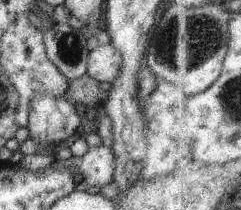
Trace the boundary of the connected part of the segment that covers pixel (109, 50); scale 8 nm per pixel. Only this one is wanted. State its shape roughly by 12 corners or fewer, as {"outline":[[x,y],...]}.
{"outline":[[98,44],[87,53],[86,75],[96,83],[119,73],[115,46]]}

